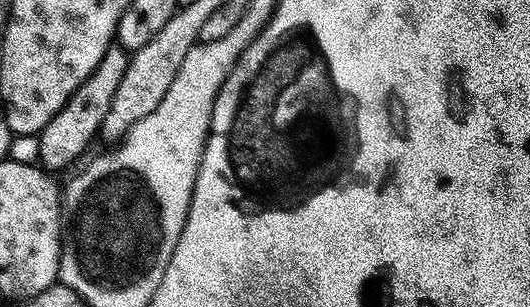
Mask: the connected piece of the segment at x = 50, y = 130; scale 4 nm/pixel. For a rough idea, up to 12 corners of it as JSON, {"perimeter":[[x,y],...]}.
{"perimeter":[[109,47],[39,132],[42,168],[75,162],[98,138],[130,52]]}

